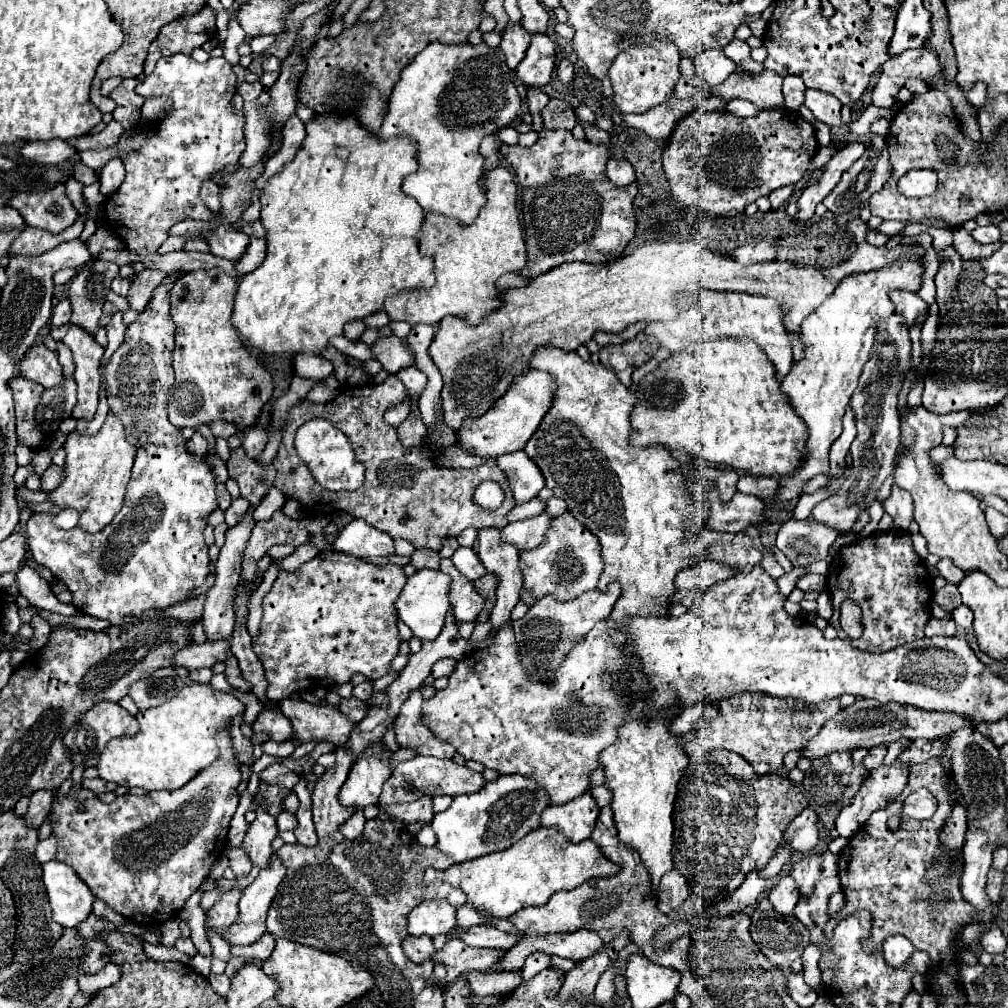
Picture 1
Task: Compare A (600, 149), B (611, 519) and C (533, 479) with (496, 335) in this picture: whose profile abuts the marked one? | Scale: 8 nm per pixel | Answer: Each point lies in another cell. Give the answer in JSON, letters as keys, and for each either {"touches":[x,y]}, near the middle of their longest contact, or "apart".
{"A":{"touches":[573,261]},"B":{"touches":[551,347]},"C":"apart"}

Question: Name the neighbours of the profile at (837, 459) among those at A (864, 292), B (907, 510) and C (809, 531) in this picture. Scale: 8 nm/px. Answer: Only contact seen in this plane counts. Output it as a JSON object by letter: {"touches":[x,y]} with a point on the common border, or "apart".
{"A":{"touches":[835,439]},"B":"apart","C":"apart"}

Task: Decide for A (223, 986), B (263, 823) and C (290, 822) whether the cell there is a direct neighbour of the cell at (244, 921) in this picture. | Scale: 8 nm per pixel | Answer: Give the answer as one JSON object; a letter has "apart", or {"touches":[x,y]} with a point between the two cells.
{"A":"apart","B":{"touches":[268,861]},"C":"apart"}

